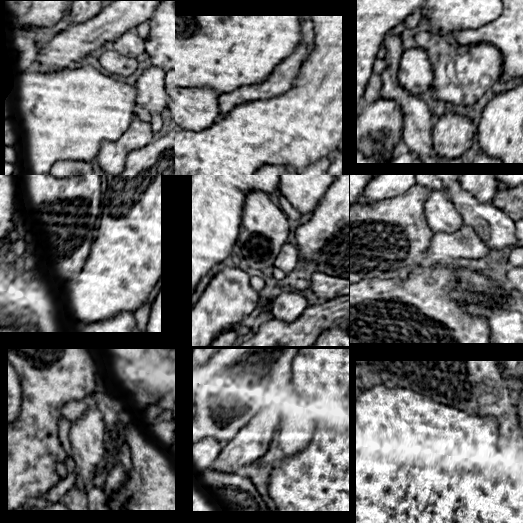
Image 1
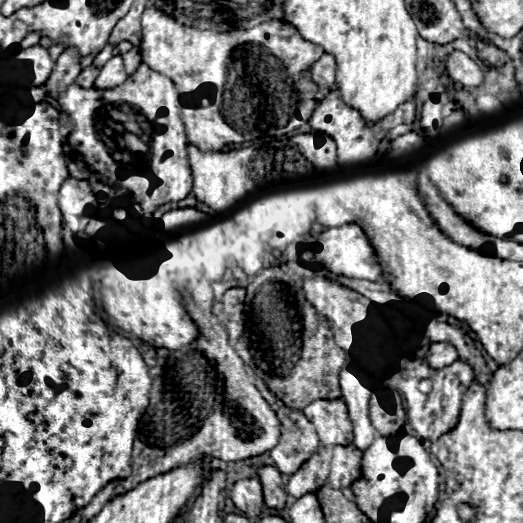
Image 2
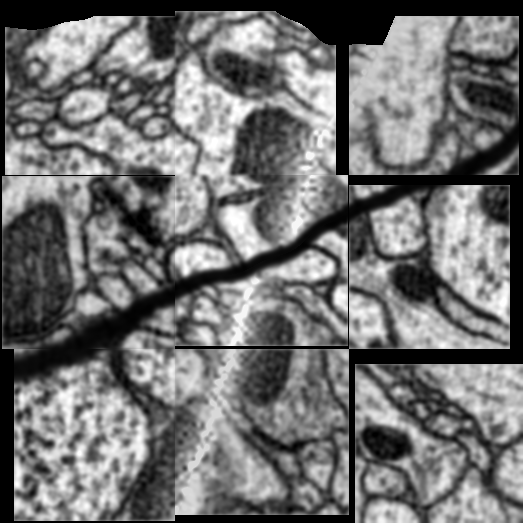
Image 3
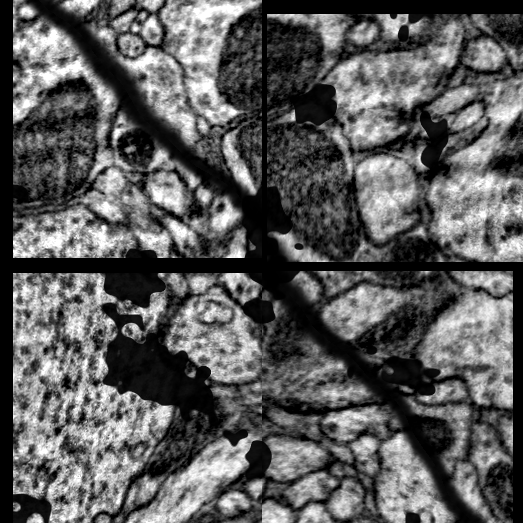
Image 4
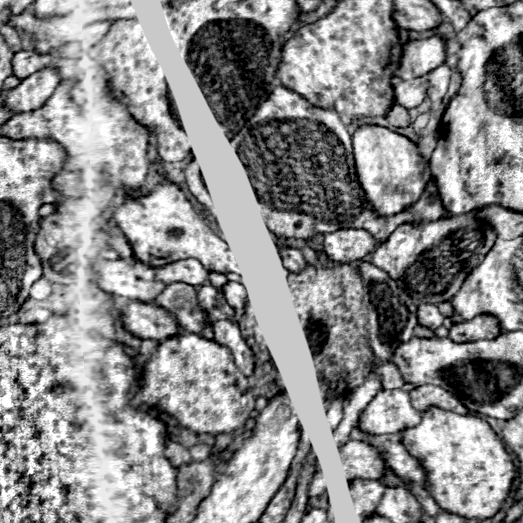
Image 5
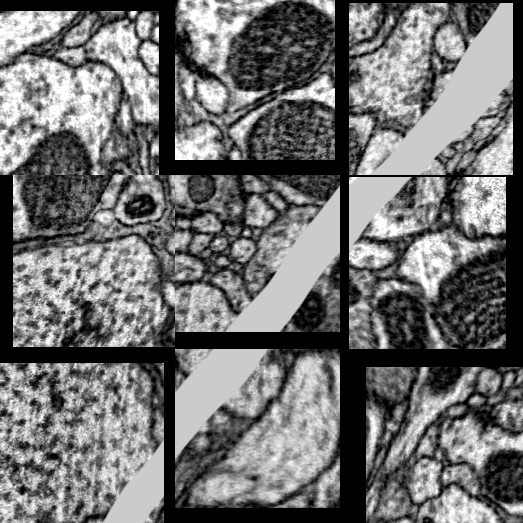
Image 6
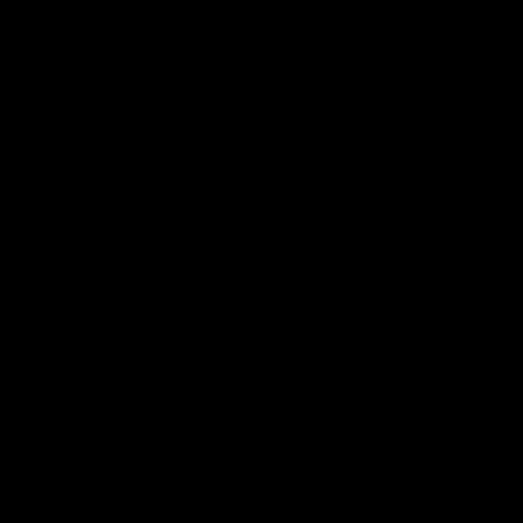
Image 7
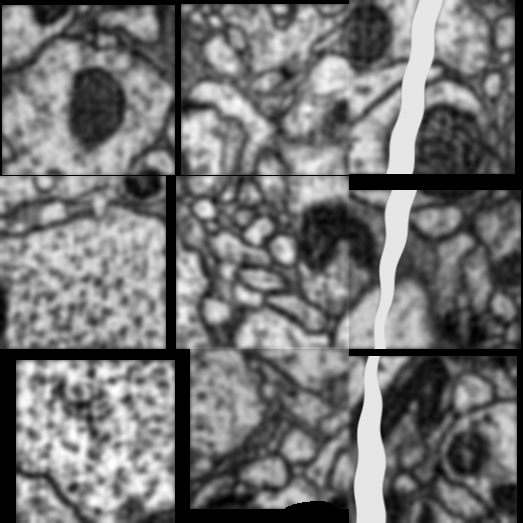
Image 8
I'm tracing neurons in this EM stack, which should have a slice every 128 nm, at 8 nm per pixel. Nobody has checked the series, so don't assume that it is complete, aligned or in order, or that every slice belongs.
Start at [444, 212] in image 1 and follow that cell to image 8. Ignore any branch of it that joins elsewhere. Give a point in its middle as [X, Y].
[472, 390]

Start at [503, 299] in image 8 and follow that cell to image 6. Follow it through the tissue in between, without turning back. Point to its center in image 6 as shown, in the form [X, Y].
[489, 382]

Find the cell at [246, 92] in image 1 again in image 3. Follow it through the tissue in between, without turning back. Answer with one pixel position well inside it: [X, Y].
[475, 322]

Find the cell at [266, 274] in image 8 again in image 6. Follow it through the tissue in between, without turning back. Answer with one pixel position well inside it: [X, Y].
[180, 268]

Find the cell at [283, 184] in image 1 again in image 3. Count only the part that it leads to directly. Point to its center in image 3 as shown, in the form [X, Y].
[360, 317]

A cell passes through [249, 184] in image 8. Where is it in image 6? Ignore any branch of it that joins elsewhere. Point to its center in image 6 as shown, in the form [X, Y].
[205, 223]

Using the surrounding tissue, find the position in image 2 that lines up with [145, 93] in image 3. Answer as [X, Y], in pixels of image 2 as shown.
[104, 35]

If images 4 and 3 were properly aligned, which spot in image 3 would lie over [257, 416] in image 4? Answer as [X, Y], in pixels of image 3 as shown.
[224, 439]

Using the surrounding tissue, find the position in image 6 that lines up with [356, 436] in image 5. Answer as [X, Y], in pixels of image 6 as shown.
[384, 503]

